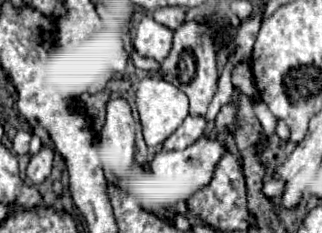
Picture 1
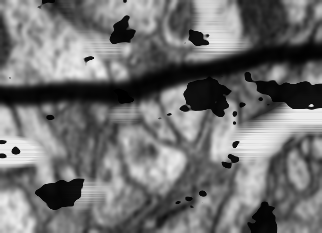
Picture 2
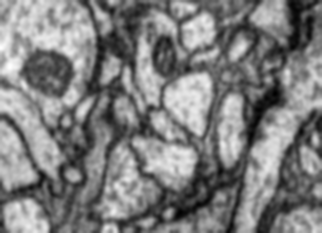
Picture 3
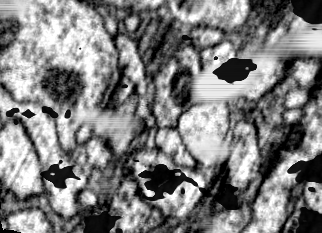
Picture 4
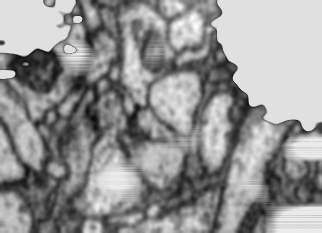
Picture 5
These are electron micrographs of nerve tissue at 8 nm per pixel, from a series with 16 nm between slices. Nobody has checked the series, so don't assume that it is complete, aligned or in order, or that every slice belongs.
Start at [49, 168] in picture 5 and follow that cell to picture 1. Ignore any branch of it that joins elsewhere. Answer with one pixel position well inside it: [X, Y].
[274, 187]

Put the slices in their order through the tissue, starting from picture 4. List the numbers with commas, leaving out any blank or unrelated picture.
4, 2, 1, 3, 5

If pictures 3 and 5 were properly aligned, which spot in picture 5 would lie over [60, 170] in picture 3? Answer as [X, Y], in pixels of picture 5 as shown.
[44, 165]

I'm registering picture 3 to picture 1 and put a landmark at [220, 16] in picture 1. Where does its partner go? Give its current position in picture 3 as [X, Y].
[132, 6]

